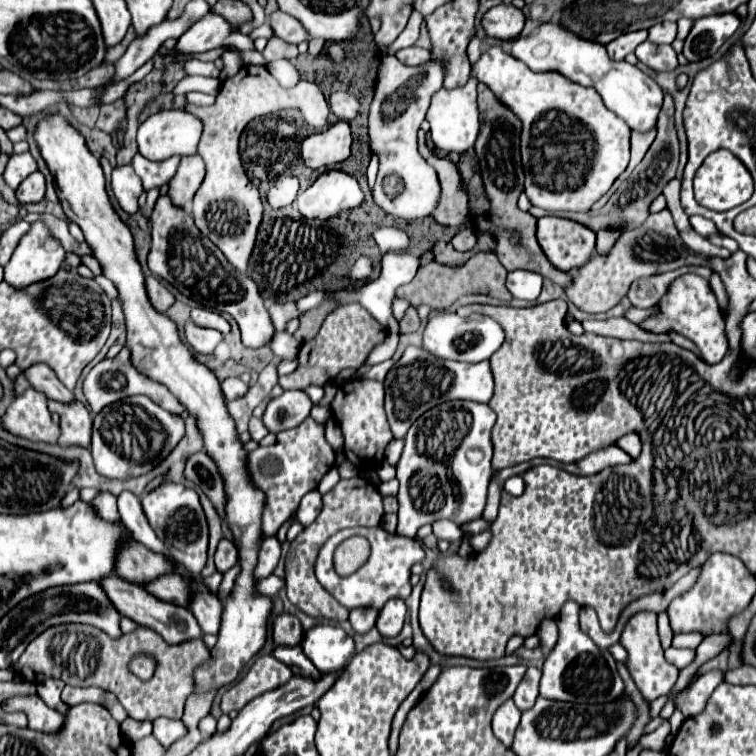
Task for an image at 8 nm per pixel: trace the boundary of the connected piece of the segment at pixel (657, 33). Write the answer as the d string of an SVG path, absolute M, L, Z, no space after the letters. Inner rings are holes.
M658 23L648 29L652 43L672 43L676 39L676 23Z

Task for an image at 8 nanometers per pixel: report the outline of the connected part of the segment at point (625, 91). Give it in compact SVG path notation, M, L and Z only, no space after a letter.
M542 23L536 33L518 39L512 45L512 57L526 63L532 71L560 71L562 75L584 87L594 87L604 99L606 107L614 111L622 121L626 121L632 131L646 133L656 129L658 125L658 115L664 99L664 91L660 89L660 85L648 75L644 75L636 65L608 59L604 45L598 45L594 41L582 41L580 37L566 33L556 23Z

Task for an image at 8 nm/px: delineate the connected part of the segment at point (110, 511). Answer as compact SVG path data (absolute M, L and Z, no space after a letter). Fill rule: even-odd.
M100 493L94 501L92 501L96 513L100 513L100 517L104 517L106 521L118 521L118 509L116 509L116 497L112 493Z

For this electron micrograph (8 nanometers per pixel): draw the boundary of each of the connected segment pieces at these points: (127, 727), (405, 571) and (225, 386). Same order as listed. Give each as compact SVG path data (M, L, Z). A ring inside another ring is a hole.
M126 719L122 723L122 735L126 741L138 741L144 739L148 735L152 735L152 723L150 721L134 721L134 719Z
M352 527L352 529L342 529L338 531L334 537L330 537L324 547L320 549L318 561L316 561L316 577L322 583L322 587L336 597L336 601L348 609L354 607L374 607L374 609L382 609L384 603L392 597L400 597L406 599L412 593L412 585L410 585L410 575L412 575L412 565L422 563L426 557L424 547L418 539L410 539L410 537L402 537L398 533L388 533L382 527ZM350 535L362 535L370 541L372 553L368 557L368 561L362 565L362 569L354 571L348 577L340 577L334 569L334 551L336 547L348 539Z
M228 377L228 379L222 381L222 391L224 391L226 401L232 401L232 399L242 397L242 395L248 391L248 385L242 383L242 381L236 379L236 377Z

